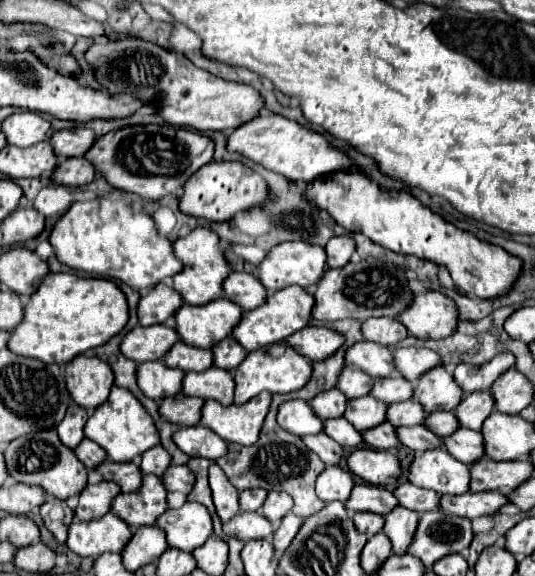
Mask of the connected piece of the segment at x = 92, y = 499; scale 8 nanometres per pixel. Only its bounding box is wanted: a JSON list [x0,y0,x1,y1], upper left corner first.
[75,482,121,520]

